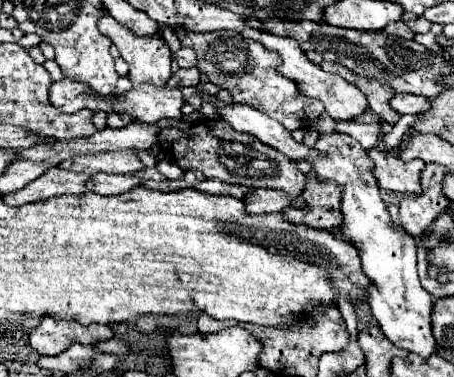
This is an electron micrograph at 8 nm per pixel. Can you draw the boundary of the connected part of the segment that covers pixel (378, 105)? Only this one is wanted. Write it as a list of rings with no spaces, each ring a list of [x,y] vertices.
[[[321,63],[321,69],[327,73],[337,73],[341,75],[347,83],[353,83],[357,89],[361,89],[367,95],[369,107],[373,113],[377,113],[383,121],[389,125],[395,125],[399,121],[399,113],[389,107],[389,99],[395,95],[395,91],[387,83],[377,83],[375,79],[365,79],[361,75],[353,75],[353,71],[341,67],[339,63]]]

